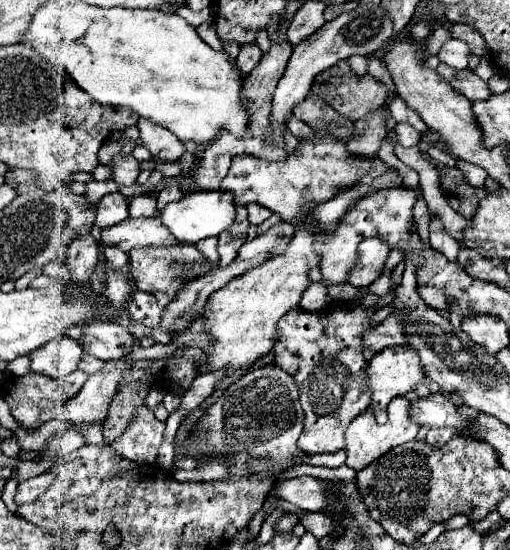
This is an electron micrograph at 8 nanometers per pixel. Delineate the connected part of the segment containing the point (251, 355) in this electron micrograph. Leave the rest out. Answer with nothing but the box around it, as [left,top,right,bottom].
[165,226,319,390]

